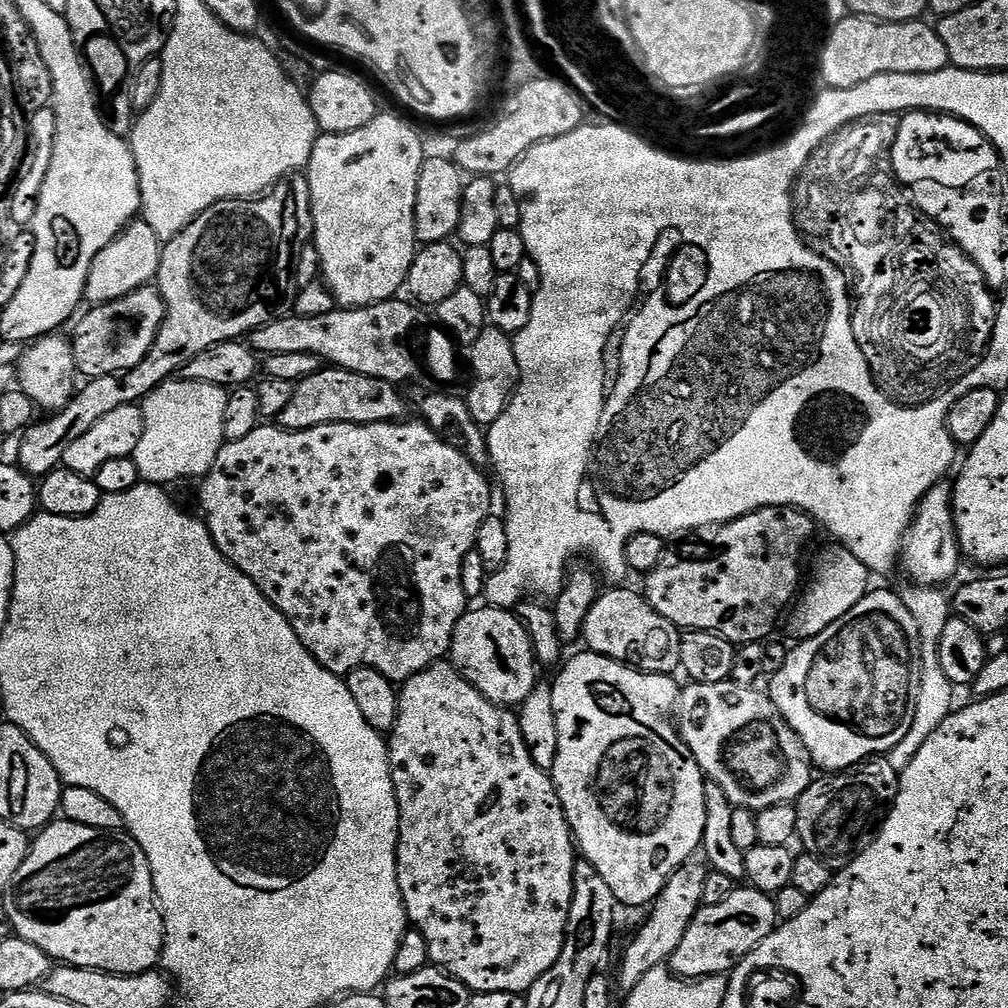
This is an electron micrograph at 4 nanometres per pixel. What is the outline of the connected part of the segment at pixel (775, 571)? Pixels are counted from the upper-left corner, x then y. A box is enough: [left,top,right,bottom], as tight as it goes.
[642,508,818,646]

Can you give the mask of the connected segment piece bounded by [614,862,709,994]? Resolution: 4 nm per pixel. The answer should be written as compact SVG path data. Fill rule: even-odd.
M689 862L680 867L673 876L666 882L666 886L656 895L656 899L650 905L652 913L648 921L636 932L636 937L624 948L624 957L620 960L620 973L615 973L614 984L621 993L627 994L650 974L650 970L667 965L671 961L674 950L682 942L686 930L693 918L700 913L704 904L702 889L706 886L706 878L709 869L703 863Z

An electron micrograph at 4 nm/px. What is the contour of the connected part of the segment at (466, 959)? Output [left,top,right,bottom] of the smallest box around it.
[386,662,578,994]

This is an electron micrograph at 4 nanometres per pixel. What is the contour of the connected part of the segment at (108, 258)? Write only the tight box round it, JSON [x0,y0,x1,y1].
[84,218,162,305]

